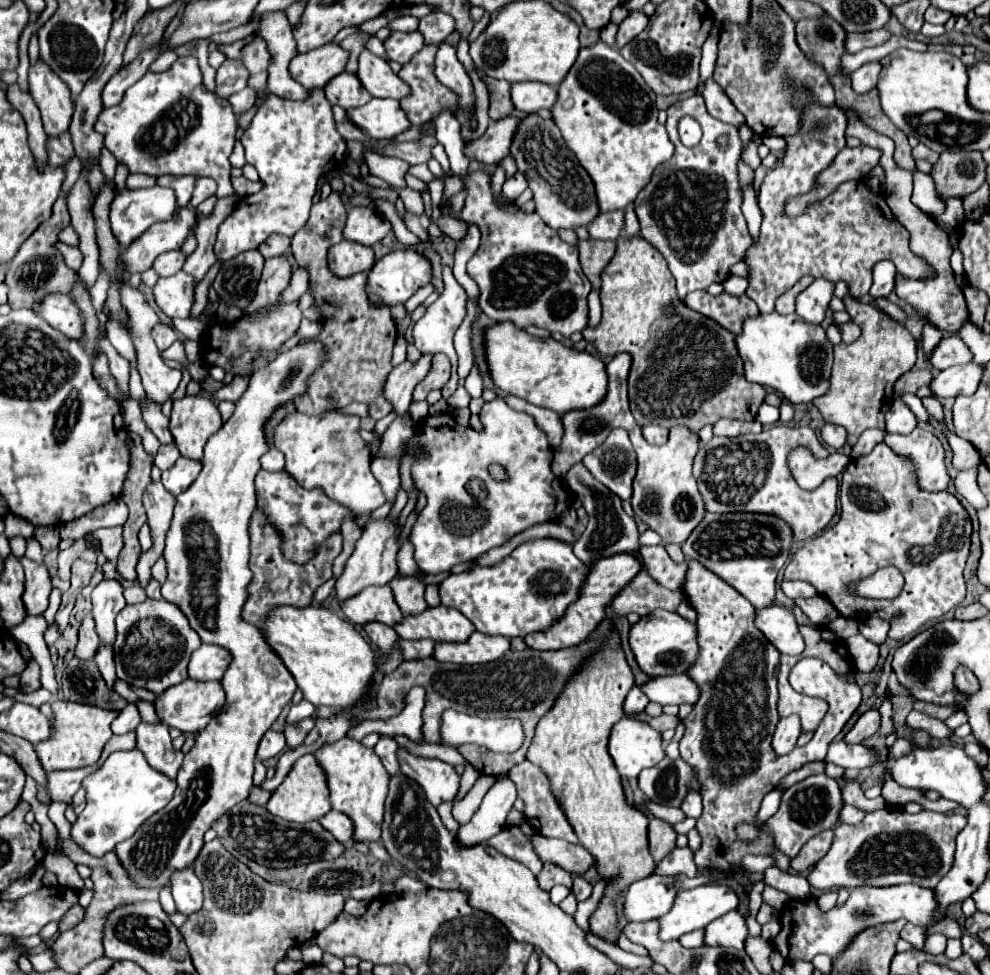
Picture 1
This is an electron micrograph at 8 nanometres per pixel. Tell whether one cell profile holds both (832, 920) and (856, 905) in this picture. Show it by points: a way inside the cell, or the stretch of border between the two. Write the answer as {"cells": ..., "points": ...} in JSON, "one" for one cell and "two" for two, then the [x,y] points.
{"cells":"one","points":[[844,913]]}

